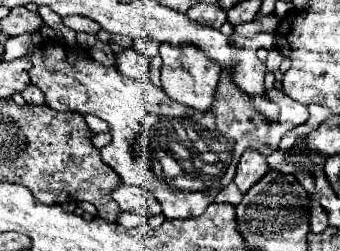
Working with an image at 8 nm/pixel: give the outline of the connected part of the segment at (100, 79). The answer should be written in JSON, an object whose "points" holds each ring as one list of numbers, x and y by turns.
{"points":[[53,46,49,48,37,48,31,56,33,68,31,68,31,84,35,84,45,94,45,104,59,112,81,112,81,114,93,114,109,124,109,134,113,136,111,144,101,148,101,160,113,168,123,184,141,186,145,192,153,194,155,200,163,206,163,214,167,218,187,218,187,216,201,216,209,204,215,202,217,194,233,182,235,168,239,164,239,158,245,150,257,150,263,156,269,156,277,150,279,140,283,134,299,124,303,124,309,118,307,106,287,98,281,94,281,90,269,90,267,98,279,106,279,116,275,120,267,120,253,104,251,100,245,100,245,94,239,92,237,86,231,82,221,82,215,102,211,110,197,112,189,106,181,106,179,102,167,98,163,90,153,86,151,78,127,78,115,68,107,68,95,60,77,58,73,52,63,52,61,56,53,56,57,50]]}

